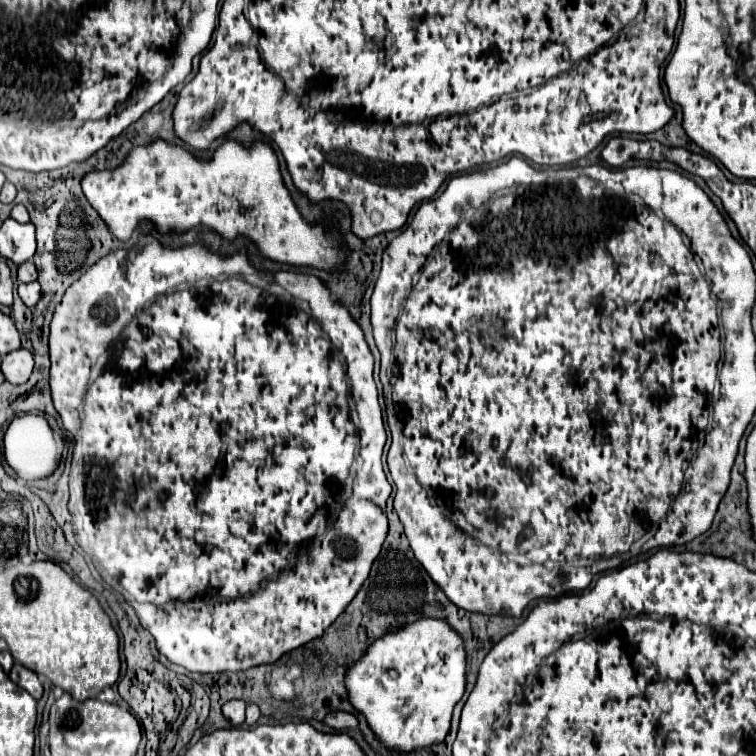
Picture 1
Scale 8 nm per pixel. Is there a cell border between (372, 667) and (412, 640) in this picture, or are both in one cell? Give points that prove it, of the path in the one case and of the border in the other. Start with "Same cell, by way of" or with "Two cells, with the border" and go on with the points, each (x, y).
Same cell, by way of (375, 654)

